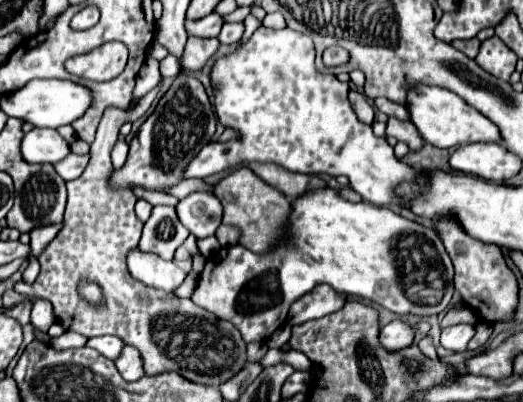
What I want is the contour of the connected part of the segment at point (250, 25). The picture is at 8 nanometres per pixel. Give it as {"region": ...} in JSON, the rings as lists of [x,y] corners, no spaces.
{"region":[[[248,16],[246,20],[244,20],[244,36],[240,38],[240,42],[238,42],[238,46],[244,46],[248,40],[250,40],[250,36],[254,34],[254,30],[260,26],[260,20],[256,20],[254,16]]]}

